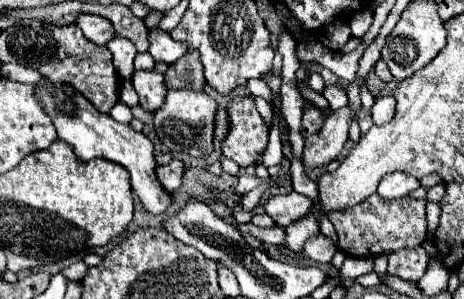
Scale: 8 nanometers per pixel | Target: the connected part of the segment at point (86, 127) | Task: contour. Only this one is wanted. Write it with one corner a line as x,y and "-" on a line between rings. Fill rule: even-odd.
41,80
37,84
37,96
43,102
43,106
49,110
49,114
53,114
53,122
55,122
59,140
71,144
75,154
81,160
105,158
105,160
117,162
117,164
127,168
127,172
131,174
131,188
137,194
145,212
157,216
173,204
173,194
161,186
157,172
155,172
157,166
155,166
155,156
153,156
153,142
143,132
135,132
131,126
113,120
109,114
101,114
87,98
83,98
79,92
75,92
69,84
53,84
49,80
-
53,90
67,90
65,94
69,94
77,102
77,110
75,110
77,116
69,118
69,116
53,112
53,100
51,100

